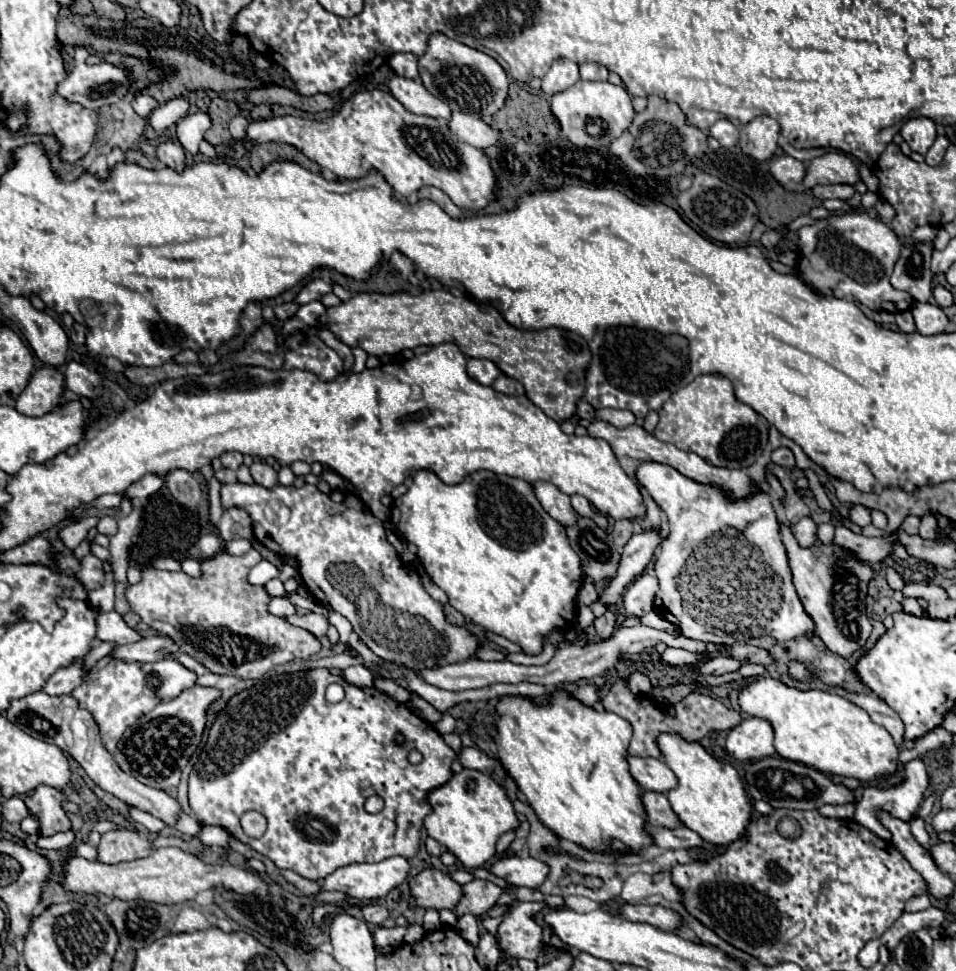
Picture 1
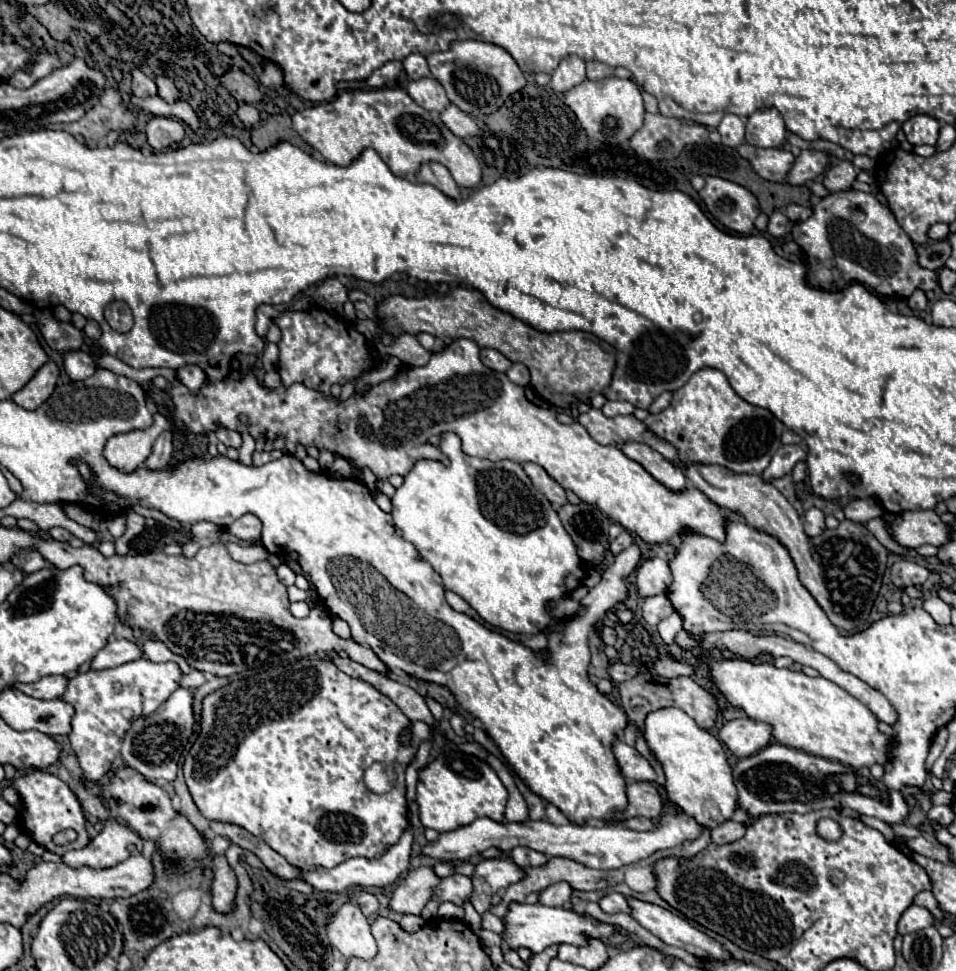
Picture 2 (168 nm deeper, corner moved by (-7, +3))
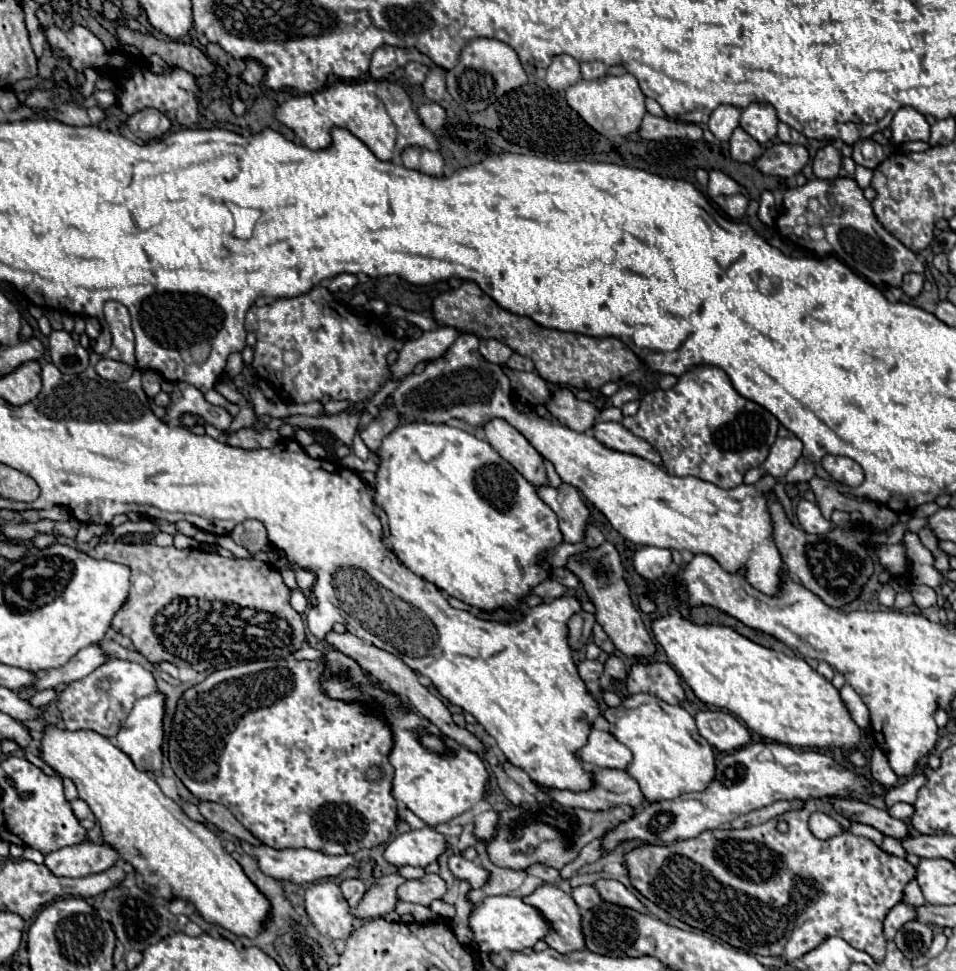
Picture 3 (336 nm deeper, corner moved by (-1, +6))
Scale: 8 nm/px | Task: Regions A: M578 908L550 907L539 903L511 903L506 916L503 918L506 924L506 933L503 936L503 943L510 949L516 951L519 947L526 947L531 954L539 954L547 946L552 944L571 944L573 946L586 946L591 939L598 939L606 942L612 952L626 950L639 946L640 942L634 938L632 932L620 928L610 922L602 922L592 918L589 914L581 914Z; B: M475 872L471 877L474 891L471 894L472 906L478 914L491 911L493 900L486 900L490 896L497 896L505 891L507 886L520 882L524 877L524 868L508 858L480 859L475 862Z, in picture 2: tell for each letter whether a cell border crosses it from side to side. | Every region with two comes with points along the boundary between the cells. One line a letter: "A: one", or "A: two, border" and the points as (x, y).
A: one
B: one

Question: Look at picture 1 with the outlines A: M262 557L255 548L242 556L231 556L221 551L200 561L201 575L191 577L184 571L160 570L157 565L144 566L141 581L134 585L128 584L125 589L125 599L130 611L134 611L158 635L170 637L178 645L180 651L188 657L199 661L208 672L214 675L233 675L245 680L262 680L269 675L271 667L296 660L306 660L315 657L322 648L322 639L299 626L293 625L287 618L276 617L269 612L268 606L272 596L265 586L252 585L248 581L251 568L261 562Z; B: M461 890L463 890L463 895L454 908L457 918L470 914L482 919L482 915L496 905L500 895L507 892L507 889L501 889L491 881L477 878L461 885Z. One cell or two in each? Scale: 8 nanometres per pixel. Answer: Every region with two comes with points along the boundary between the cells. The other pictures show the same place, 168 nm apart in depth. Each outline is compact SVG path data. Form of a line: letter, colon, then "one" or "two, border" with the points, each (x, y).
A: one
B: one

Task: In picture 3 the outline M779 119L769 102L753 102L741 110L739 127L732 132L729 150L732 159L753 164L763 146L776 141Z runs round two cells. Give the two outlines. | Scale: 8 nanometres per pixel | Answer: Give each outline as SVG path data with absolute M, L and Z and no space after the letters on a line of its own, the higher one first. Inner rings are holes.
M753 102L741 110L739 126L760 146L776 141L779 119L769 102Z
M736 127L729 139L729 150L732 159L741 163L753 164L754 160L761 155L763 146L756 142L742 127Z

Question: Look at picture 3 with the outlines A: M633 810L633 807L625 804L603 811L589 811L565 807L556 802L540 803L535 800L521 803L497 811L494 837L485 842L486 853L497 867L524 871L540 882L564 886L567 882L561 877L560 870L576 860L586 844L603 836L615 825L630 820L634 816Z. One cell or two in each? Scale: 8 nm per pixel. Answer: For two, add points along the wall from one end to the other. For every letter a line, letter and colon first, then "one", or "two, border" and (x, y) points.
A: two, border (559, 870), (536, 862), (527, 871)

